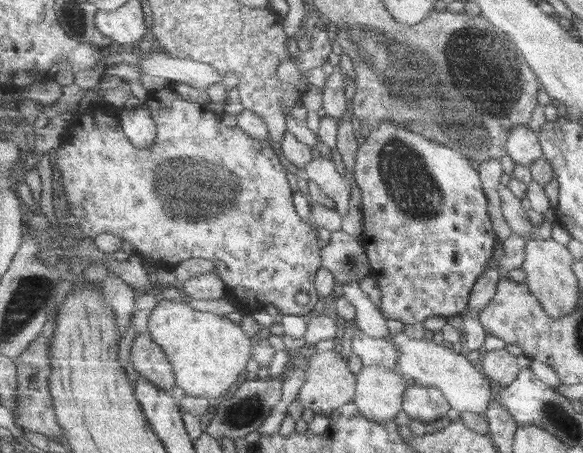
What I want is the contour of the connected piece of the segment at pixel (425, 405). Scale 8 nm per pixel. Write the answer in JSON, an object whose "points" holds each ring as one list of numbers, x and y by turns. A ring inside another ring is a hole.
{"points":[[414,384,406,389,404,411,411,419,419,419,424,424,435,423,435,421,445,418,451,408,452,405,449,403,448,398,438,387,423,387]]}

